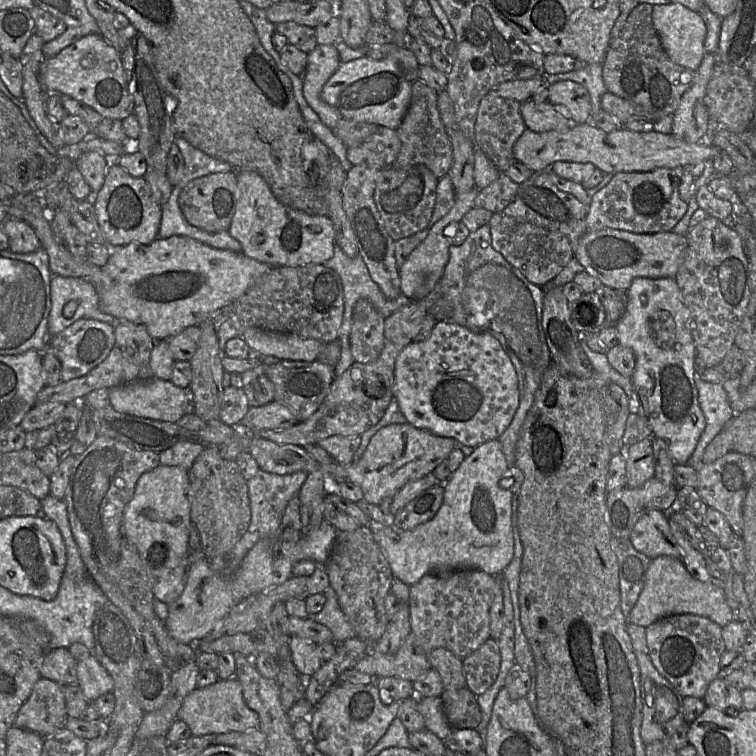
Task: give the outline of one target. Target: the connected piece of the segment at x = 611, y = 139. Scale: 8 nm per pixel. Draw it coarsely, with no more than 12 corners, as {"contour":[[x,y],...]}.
{"contour":[[590,122],[526,129],[514,158],[534,172],[554,162],[603,173],[674,170],[719,148],[670,133]]}

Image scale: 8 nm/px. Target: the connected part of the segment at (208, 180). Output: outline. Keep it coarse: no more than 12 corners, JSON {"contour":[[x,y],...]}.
{"contour":[[236,171],[190,181],[179,193],[189,224],[227,231],[239,200]]}

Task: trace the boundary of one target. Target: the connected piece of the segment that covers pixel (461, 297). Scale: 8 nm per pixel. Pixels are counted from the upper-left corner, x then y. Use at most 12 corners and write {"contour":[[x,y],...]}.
{"contour":[[484,225],[450,245],[438,283],[450,320],[494,336],[513,363],[519,407],[499,440],[509,465],[551,357],[546,288],[531,283]]}

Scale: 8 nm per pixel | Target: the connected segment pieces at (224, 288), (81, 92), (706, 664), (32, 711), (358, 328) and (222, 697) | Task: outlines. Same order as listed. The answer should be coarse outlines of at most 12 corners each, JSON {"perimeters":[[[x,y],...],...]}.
{"perimeters":[[[193,238],[111,248],[100,309],[168,340],[273,266]],[[89,33],[46,58],[47,93],[133,114],[121,51]],[[678,614],[646,627],[651,660],[683,697],[721,675],[722,627]],[[41,677],[14,725],[42,736],[65,728],[65,685]],[[366,299],[354,307],[349,345],[354,362],[375,361],[385,318]],[[234,677],[193,690],[178,718],[194,736],[260,728]]]}

